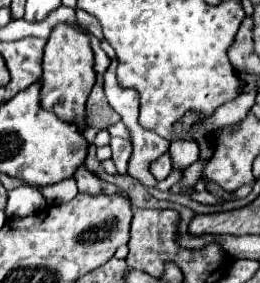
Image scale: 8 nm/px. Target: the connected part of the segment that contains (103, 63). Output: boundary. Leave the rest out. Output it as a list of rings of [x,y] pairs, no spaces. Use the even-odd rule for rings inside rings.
[[[89,33],[89,39],[91,39],[93,53],[95,53],[95,71],[97,71],[97,75],[103,75],[103,73],[107,71],[107,67],[109,67],[109,57],[107,57],[107,55],[105,55],[105,51],[101,49],[101,45],[99,45],[99,39],[97,39],[97,37],[93,37],[93,35]]]

